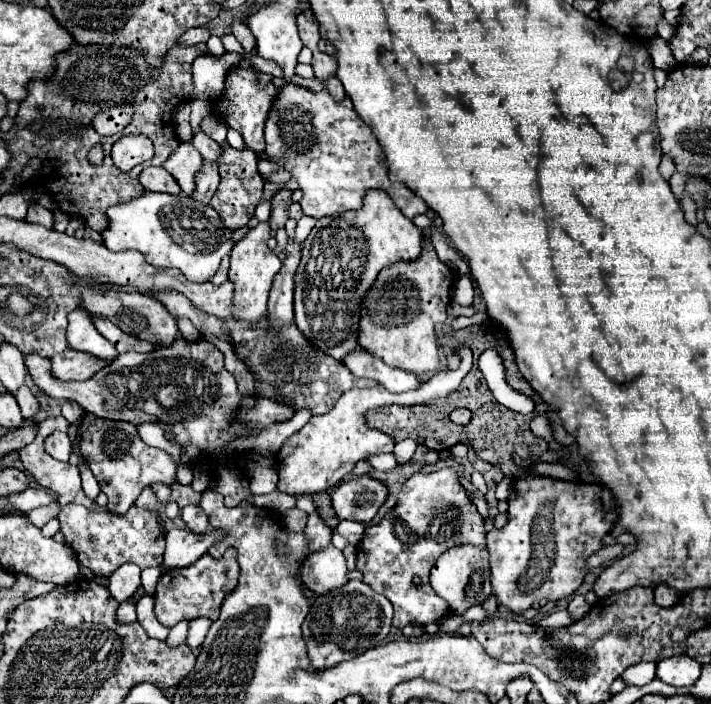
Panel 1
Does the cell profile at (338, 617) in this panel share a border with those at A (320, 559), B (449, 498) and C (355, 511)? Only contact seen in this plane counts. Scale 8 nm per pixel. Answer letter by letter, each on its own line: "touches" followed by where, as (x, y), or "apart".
A: touches (333, 590)
B: touches (384, 596)
C: apart

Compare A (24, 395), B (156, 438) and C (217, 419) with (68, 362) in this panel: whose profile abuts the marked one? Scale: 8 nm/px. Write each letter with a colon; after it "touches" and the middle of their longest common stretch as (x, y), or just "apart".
A: apart
B: apart
C: touches (71, 380)

